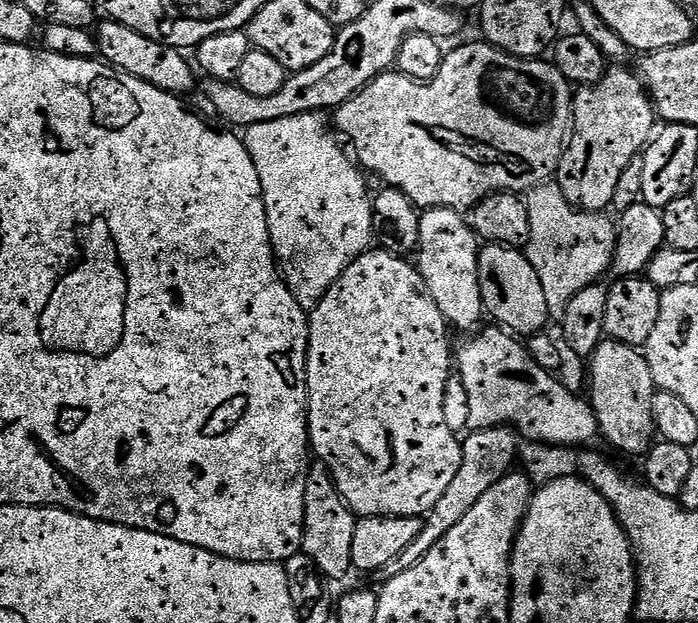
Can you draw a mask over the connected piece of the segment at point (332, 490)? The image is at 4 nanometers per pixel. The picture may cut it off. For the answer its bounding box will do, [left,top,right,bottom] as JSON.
[302,463,358,581]

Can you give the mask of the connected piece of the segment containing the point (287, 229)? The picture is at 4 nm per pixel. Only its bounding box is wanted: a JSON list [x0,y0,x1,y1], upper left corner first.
[242,112,374,310]

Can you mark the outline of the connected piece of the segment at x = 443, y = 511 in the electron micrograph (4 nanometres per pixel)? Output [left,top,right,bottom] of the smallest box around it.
[378,426,522,581]

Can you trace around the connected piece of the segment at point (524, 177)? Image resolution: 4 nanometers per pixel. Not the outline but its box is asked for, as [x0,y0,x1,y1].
[334,42,574,213]

